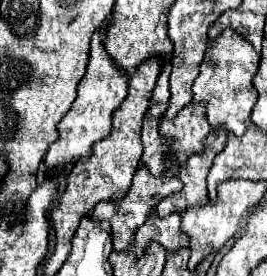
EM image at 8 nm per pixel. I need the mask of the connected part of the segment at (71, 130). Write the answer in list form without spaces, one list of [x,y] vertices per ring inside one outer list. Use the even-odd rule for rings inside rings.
[[[104,24],[98,32],[94,32],[94,38],[90,42],[90,60],[88,60],[88,68],[84,78],[78,84],[78,96],[74,100],[74,106],[68,110],[68,114],[64,114],[64,118],[58,124],[58,132],[66,134],[64,138],[56,140],[48,152],[46,152],[46,166],[48,166],[48,174],[52,174],[56,168],[64,166],[66,162],[78,160],[84,154],[88,154],[92,150],[92,146],[98,140],[104,140],[110,134],[110,126],[112,126],[112,112],[124,102],[124,98],[128,96],[128,72],[122,70],[114,58],[110,58],[110,54],[106,54],[104,48],[104,34],[106,34],[106,26]]]

